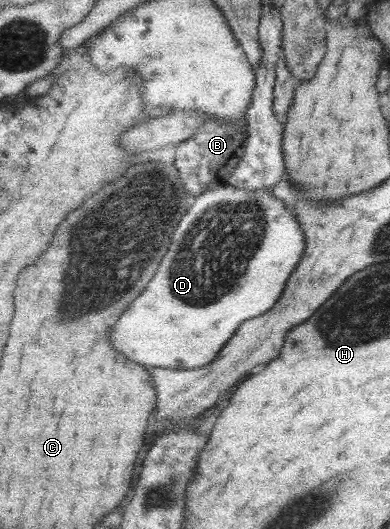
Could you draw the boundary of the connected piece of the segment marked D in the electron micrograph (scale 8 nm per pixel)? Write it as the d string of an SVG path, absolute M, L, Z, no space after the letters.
M229 182L227 188L207 190L181 220L175 230L171 252L159 266L159 274L147 286L149 290L135 300L135 306L123 312L123 320L115 324L111 340L119 352L131 356L131 360L139 364L153 364L149 366L151 368L193 369L207 366L220 355L246 320L264 315L275 306L305 254L306 232L295 209L273 197L271 190L248 191L235 188Z

